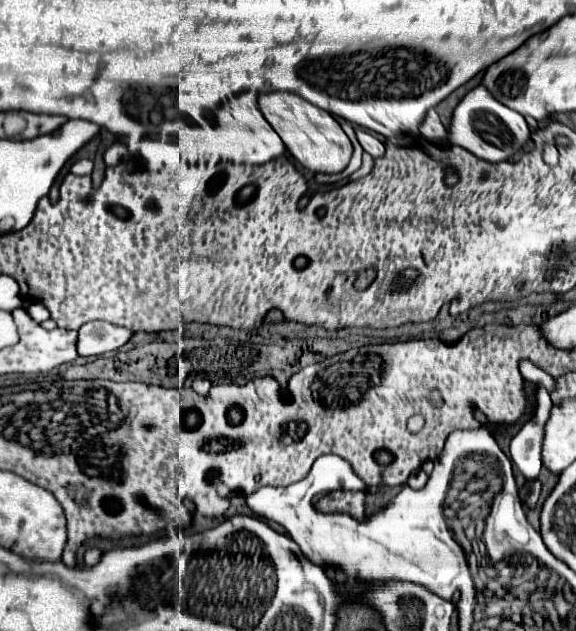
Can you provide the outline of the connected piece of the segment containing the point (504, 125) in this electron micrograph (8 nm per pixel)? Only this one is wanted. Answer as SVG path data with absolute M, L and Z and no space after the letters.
M479 84L469 94L465 94L465 98L457 104L453 112L449 142L473 152L481 160L503 162L511 158L515 152L519 152L527 140L529 140L529 126L525 118L519 112L497 102L483 84Z

